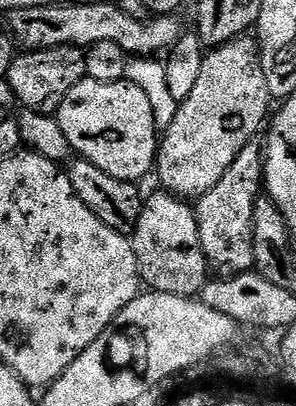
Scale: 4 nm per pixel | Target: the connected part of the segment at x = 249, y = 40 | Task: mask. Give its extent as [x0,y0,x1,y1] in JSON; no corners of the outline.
[154,36,270,200]

